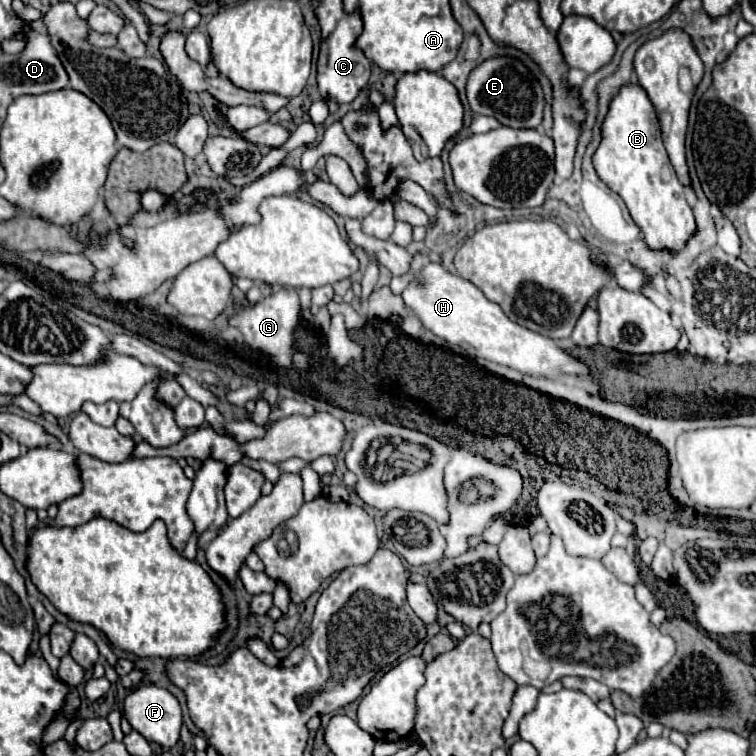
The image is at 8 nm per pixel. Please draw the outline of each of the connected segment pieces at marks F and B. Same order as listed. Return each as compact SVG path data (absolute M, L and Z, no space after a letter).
M150 684L150 686L140 686L140 688L132 690L124 700L124 718L148 742L156 742L162 748L172 748L180 738L180 728L182 728L180 704L166 688L158 688L158 686Z
M638 84L622 86L620 94L612 100L604 122L602 142L592 160L600 180L628 206L630 216L640 226L642 238L650 250L680 252L686 248L688 240L696 234L694 214L686 190L676 178L664 150L652 102Z

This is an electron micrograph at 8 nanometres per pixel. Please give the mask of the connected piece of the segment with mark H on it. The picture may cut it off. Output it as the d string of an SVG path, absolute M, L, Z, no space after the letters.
M428 262L422 266L416 278L404 288L402 300L410 312L420 318L424 328L444 338L448 344L460 346L470 356L486 358L530 376L572 376L578 380L592 380L588 366L568 356L558 342L512 322L498 304L484 296L480 288L466 278L450 274L440 262Z

